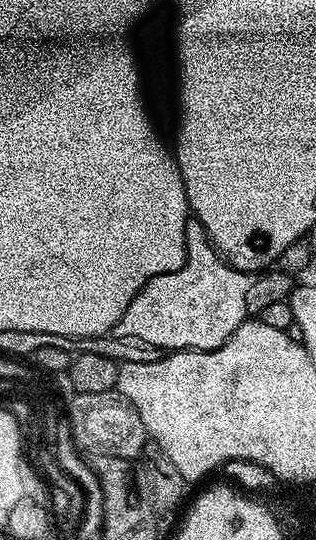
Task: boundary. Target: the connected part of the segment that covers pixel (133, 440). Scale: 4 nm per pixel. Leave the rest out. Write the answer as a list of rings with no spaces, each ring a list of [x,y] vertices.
[[[114,390],[108,392],[75,393],[74,406],[68,410],[68,421],[75,443],[79,447],[98,446],[101,453],[117,458],[134,460],[145,451],[148,435],[140,420],[140,412],[131,410],[126,397]]]

